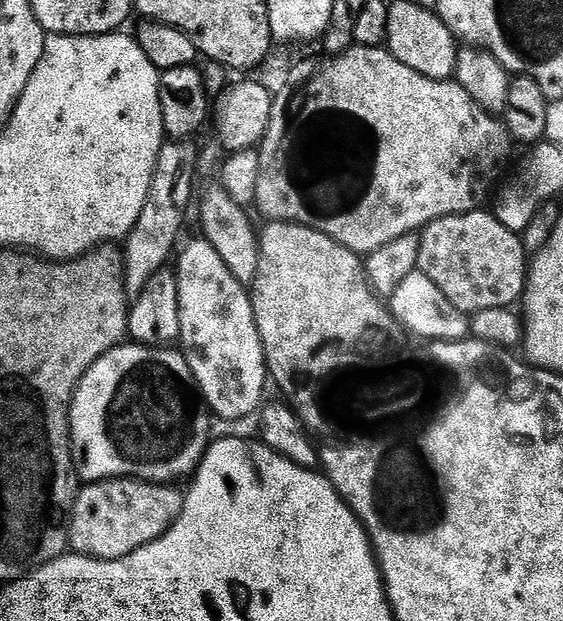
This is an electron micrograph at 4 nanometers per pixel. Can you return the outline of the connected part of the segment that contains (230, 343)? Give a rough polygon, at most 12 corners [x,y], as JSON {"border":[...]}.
{"border":[[192,240],[174,264],[179,347],[203,403],[255,413],[269,387],[249,289]]}

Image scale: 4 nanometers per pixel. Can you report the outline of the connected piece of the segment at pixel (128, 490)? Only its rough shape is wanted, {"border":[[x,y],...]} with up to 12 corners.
{"border":[[100,480],[77,491],[68,543],[121,560],[184,509],[168,482]]}

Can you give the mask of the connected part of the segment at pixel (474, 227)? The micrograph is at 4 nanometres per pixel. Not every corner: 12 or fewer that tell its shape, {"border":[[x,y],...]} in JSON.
{"border":[[488,210],[419,233],[417,269],[459,312],[512,308],[521,237]]}

